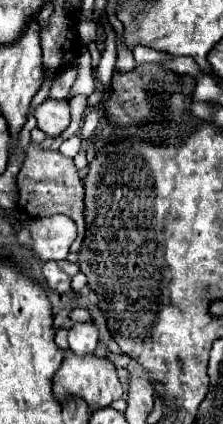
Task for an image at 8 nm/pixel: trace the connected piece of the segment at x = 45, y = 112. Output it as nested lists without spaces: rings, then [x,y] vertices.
[[[46,98],[40,106],[34,108],[34,118],[38,128],[46,132],[46,136],[60,136],[70,124],[70,106],[68,100]]]

